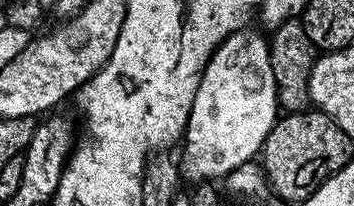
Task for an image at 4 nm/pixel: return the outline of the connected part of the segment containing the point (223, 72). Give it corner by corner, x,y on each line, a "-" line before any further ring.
253,27
240,29
238,33
230,33
229,38
211,55
207,67
201,72
201,82
195,91
195,99
191,107
189,122
183,134
185,150
179,156
179,172
186,182
213,183
221,177
228,178
235,167
250,164
260,154
267,135
273,124
279,119
277,103
277,84
271,71
271,55
269,41

